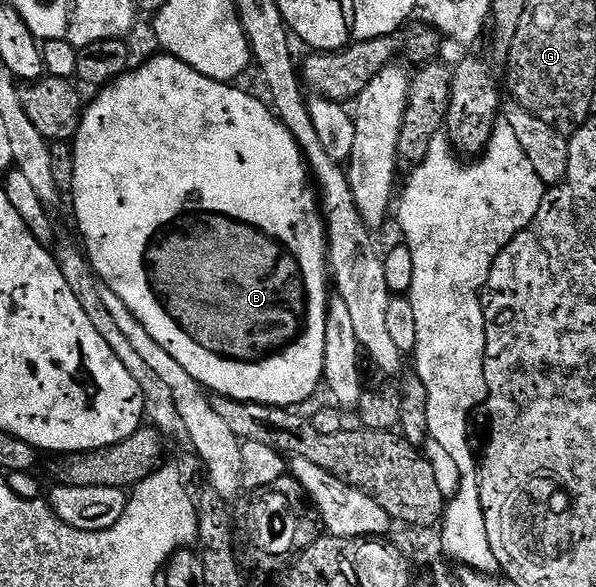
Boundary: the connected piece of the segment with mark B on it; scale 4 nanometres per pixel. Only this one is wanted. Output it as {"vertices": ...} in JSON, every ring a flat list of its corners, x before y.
{"vertices":[[161,52,158,55,158,58,153,58,150,62,143,63,142,66,134,65,115,79,114,82,96,91,97,99,90,106,88,103,84,107,81,123,77,129,77,136,71,143,73,155,75,156,75,180,73,181,71,197,73,197,73,210,77,213,77,226,81,229,82,236,85,237,83,250,88,257,89,265,92,266,96,277,111,292,115,292,115,296,119,296,119,300,123,300,124,309,133,312,139,323,143,324,143,328,151,334,152,339,165,352,169,352,206,391,231,400,254,402,259,405,286,408,300,407,300,402,307,401,316,392,317,386,319,390,325,377,323,372,323,348,327,344,327,308,331,297,331,275,329,273,329,252,325,241,325,223,321,216,319,195,316,189,311,188,311,175,309,167,305,165,305,156,301,153,295,136,291,136,291,132,281,123,281,119,277,117,276,113,266,103,265,107,255,95,240,90,240,85,211,80,207,76,195,72,190,66,180,62,178,58,172,58,170,54]]}

